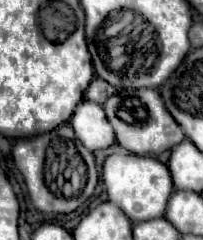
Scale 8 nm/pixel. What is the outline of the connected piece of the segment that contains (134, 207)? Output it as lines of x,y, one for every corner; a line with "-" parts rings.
111,154
103,164
103,182
109,194
109,200
123,208
131,222
153,220
155,216
165,214
167,200
173,192
173,180
169,168
151,156
135,154

